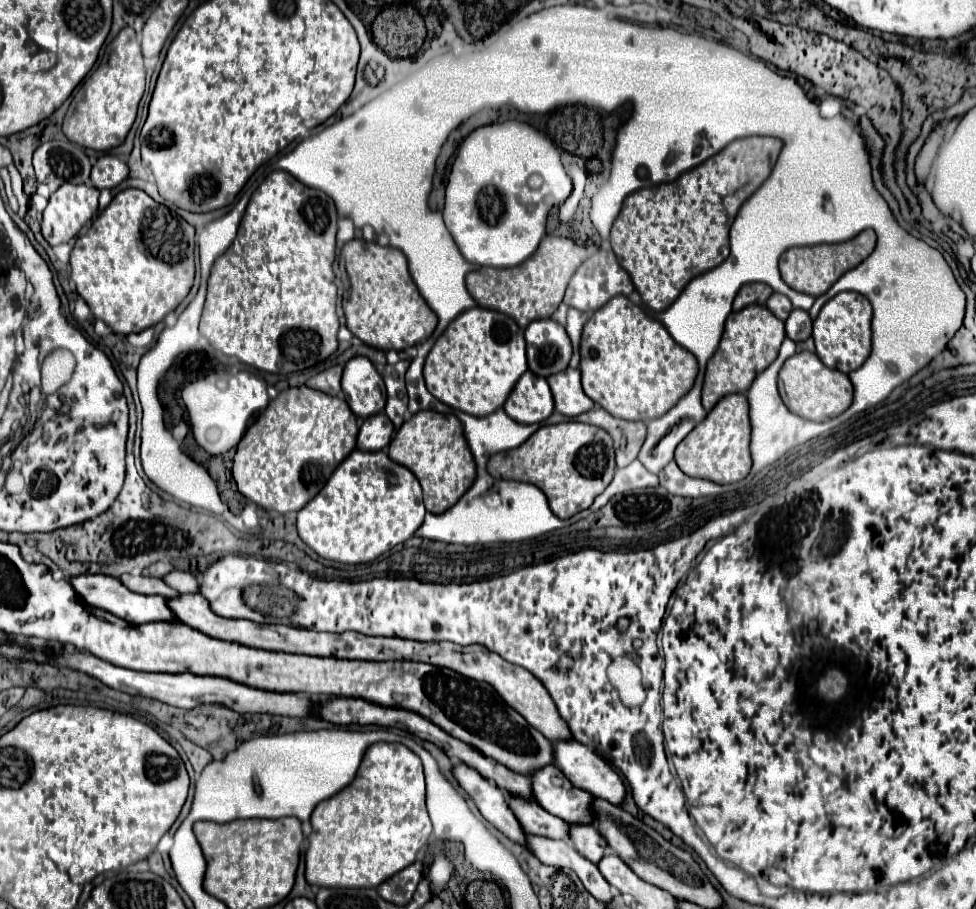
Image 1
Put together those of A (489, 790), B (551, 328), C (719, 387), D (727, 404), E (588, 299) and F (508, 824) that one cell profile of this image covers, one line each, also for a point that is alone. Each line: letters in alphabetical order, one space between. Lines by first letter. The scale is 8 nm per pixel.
A F
B
C
D
E

